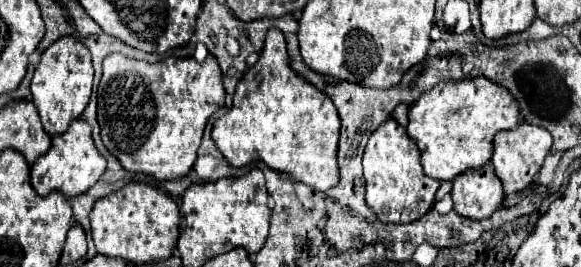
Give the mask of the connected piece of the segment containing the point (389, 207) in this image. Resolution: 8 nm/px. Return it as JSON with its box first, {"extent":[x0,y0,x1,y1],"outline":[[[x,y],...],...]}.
{"extent":[364,120,440,224],"outline":[[[396,120],[384,122],[376,128],[364,148],[364,178],[366,178],[366,204],[374,210],[380,222],[408,224],[422,218],[434,204],[434,194],[440,182],[422,172],[416,144],[408,138],[406,128]]]}

